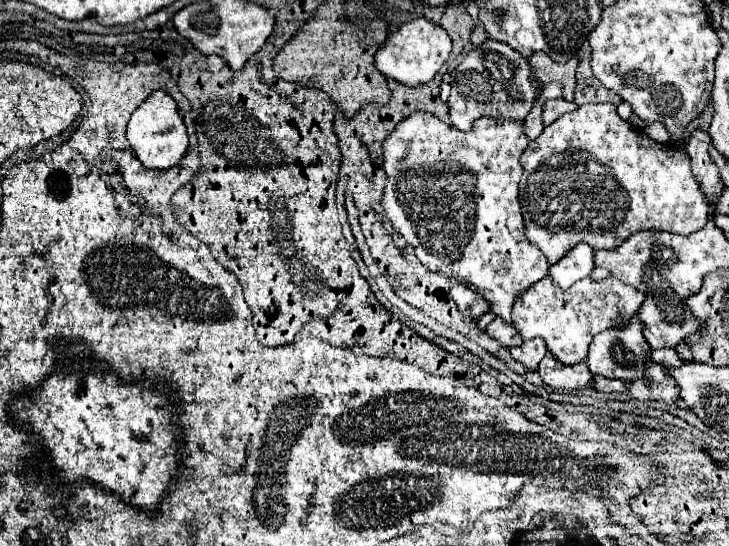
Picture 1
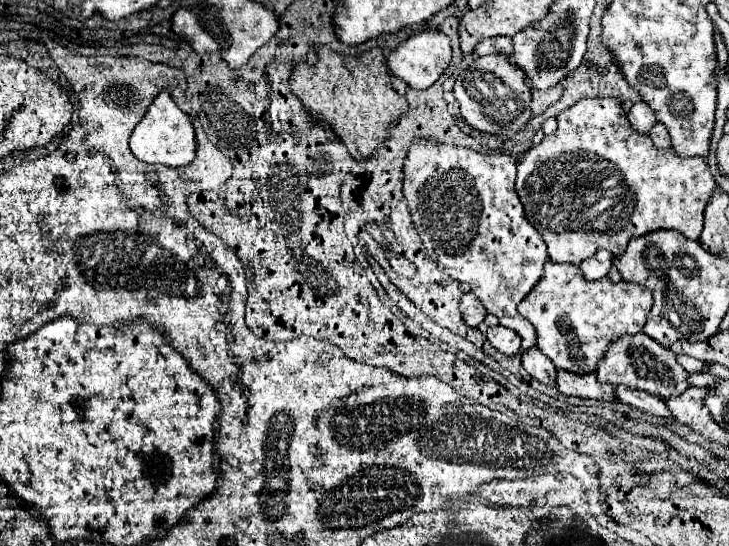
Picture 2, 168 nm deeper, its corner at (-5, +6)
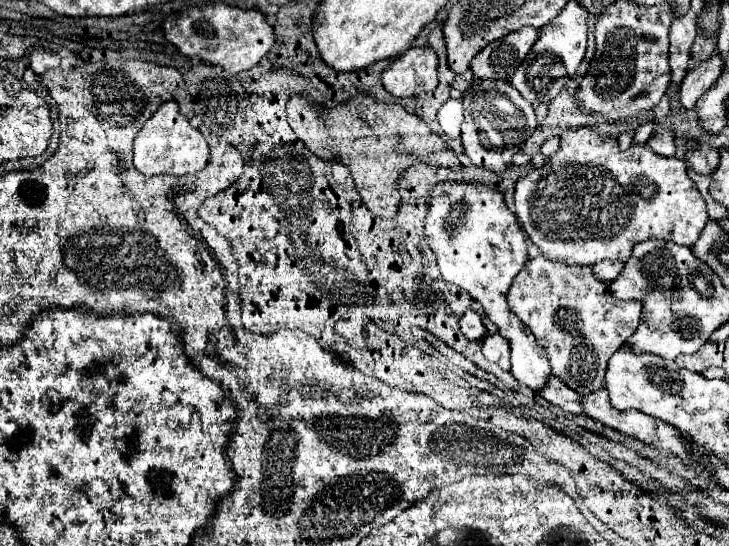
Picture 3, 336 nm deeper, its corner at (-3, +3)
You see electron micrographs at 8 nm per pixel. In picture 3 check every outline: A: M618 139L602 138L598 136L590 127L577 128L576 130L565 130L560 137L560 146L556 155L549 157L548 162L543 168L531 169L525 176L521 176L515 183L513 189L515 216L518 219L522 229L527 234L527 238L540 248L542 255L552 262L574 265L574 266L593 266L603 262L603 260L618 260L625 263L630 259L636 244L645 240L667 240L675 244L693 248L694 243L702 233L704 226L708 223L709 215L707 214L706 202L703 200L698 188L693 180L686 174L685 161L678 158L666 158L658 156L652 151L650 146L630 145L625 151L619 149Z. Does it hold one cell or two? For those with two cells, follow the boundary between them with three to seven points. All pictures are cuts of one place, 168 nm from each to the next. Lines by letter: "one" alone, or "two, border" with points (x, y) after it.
A: one

